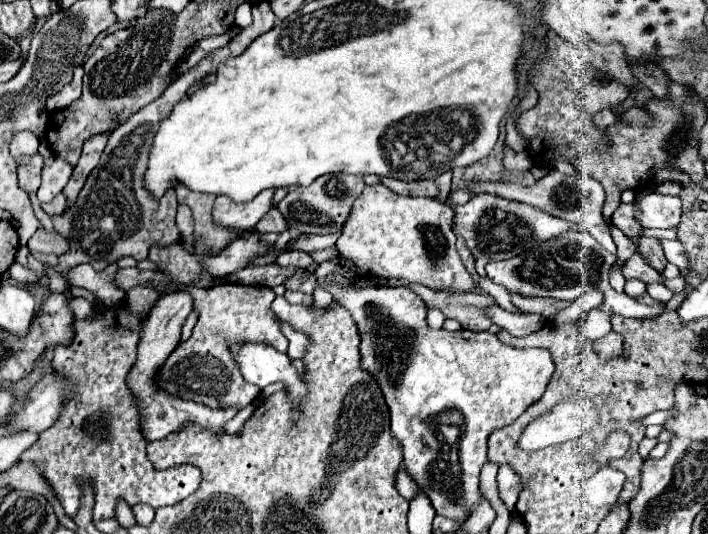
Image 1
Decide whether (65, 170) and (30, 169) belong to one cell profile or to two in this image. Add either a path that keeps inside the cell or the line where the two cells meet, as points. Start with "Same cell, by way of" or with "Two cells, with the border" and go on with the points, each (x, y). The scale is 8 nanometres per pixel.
Two cells, with the border (36, 193), (41, 183), (42, 165), (44, 164), (44, 157)

